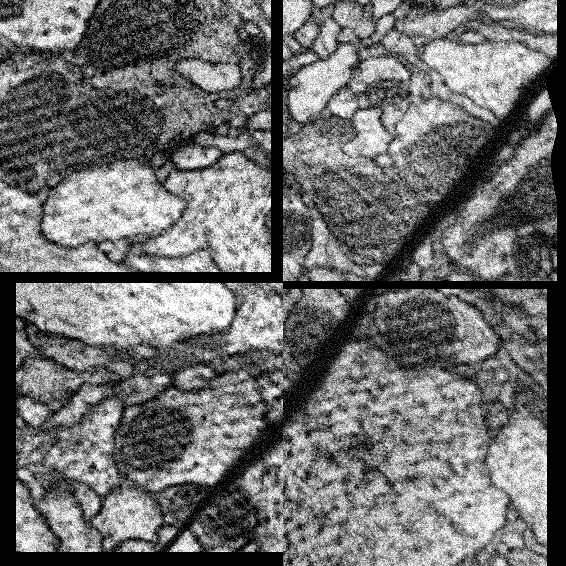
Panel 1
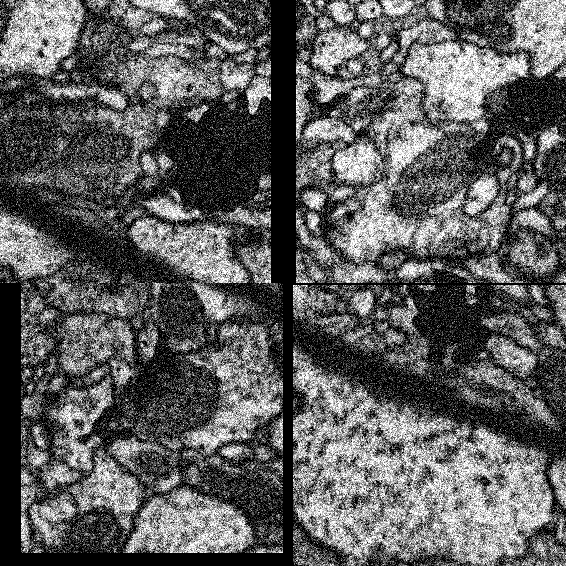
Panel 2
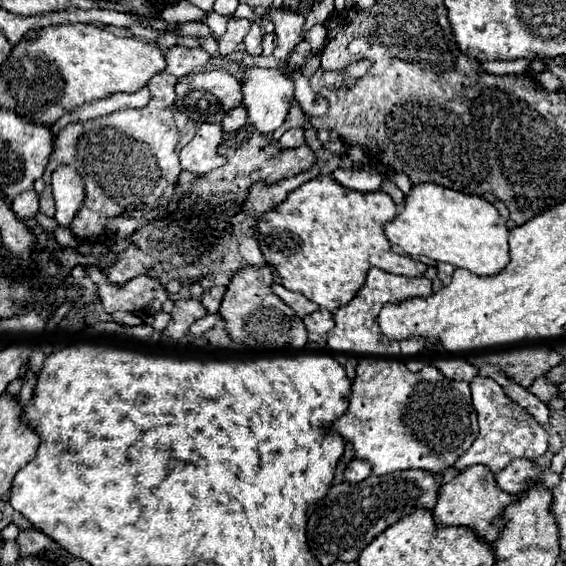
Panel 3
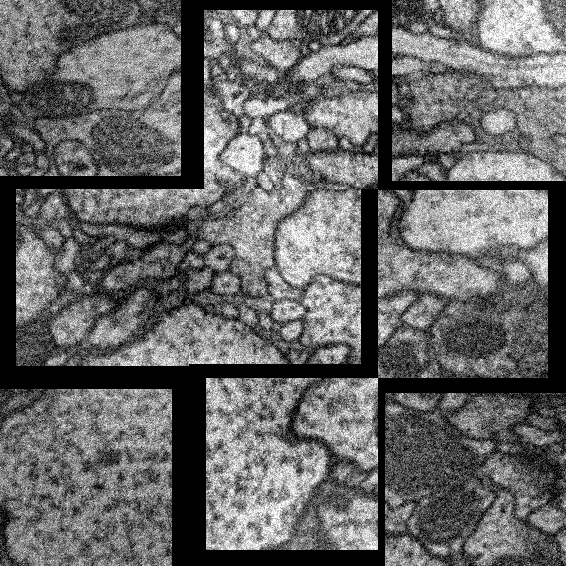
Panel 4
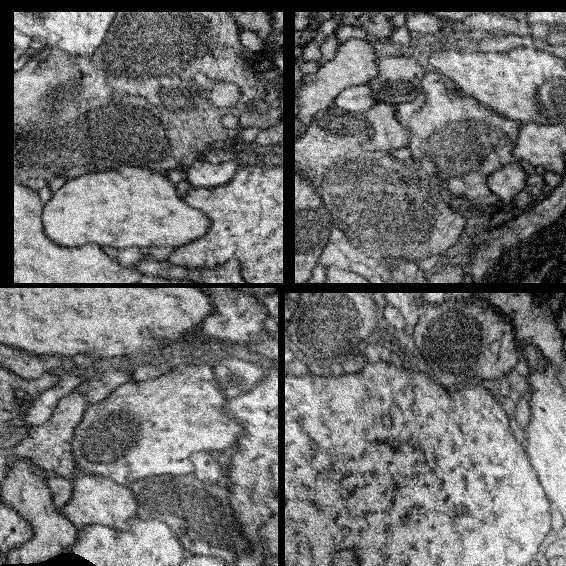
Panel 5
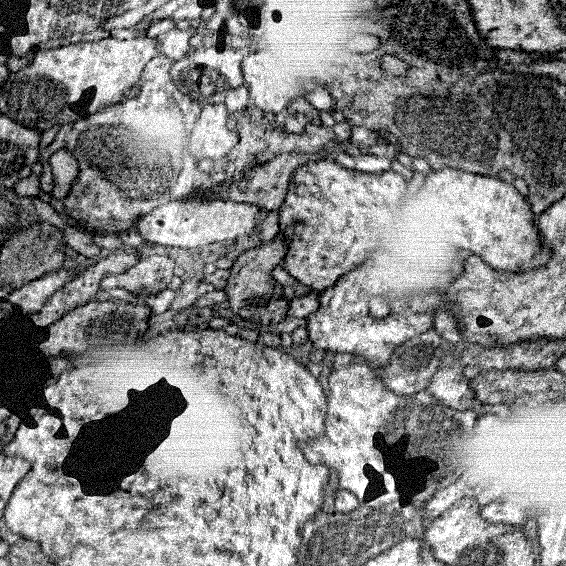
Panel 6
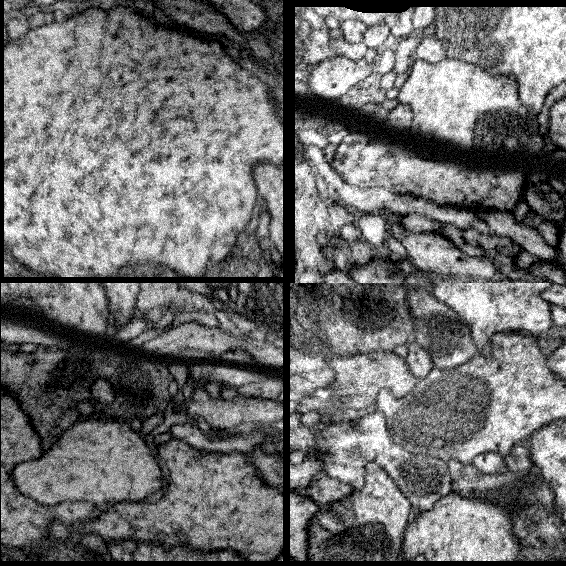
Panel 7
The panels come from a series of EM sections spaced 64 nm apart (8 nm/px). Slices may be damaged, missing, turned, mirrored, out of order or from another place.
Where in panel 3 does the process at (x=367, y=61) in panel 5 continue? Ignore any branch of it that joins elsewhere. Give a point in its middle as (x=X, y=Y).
(x=270, y=99)

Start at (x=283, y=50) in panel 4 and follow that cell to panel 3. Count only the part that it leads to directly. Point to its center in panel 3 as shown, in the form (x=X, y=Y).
(x=236, y=31)

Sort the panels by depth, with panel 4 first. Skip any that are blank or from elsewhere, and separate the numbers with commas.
4, 7, 2, 6, 3, 1, 5

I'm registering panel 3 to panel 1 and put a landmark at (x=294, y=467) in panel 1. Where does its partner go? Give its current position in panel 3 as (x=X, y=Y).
(x=248, y=450)

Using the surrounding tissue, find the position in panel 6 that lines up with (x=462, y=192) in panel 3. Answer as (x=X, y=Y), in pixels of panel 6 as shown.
(x=480, y=176)

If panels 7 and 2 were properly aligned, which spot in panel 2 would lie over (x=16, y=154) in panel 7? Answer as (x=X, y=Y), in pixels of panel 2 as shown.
(x=326, y=414)

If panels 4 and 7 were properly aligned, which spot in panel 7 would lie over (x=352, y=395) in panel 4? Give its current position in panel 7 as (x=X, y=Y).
(x=524, y=385)

